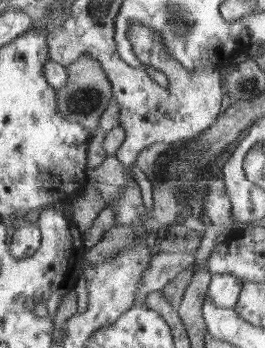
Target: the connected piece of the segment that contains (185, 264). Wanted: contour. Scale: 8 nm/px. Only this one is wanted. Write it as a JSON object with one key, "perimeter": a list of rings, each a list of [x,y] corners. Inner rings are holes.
{"perimeter":[[[196,250],[193,252],[186,253],[158,253],[153,256],[151,259],[151,265],[149,265],[149,269],[143,273],[143,277],[141,277],[141,287],[138,288],[135,294],[135,303],[139,305],[143,302],[146,295],[151,294],[151,292],[157,292],[159,290],[163,290],[173,278],[176,278],[181,272],[187,271],[194,259],[191,254],[195,254]]]}

